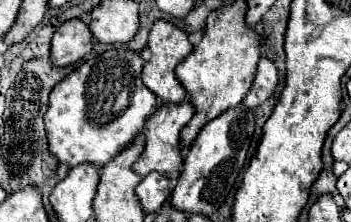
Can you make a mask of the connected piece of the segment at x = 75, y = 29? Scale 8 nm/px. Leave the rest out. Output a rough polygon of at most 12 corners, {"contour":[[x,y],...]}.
{"contour":[[84,19],[62,23],[52,37],[52,63],[74,65],[92,51]]}

